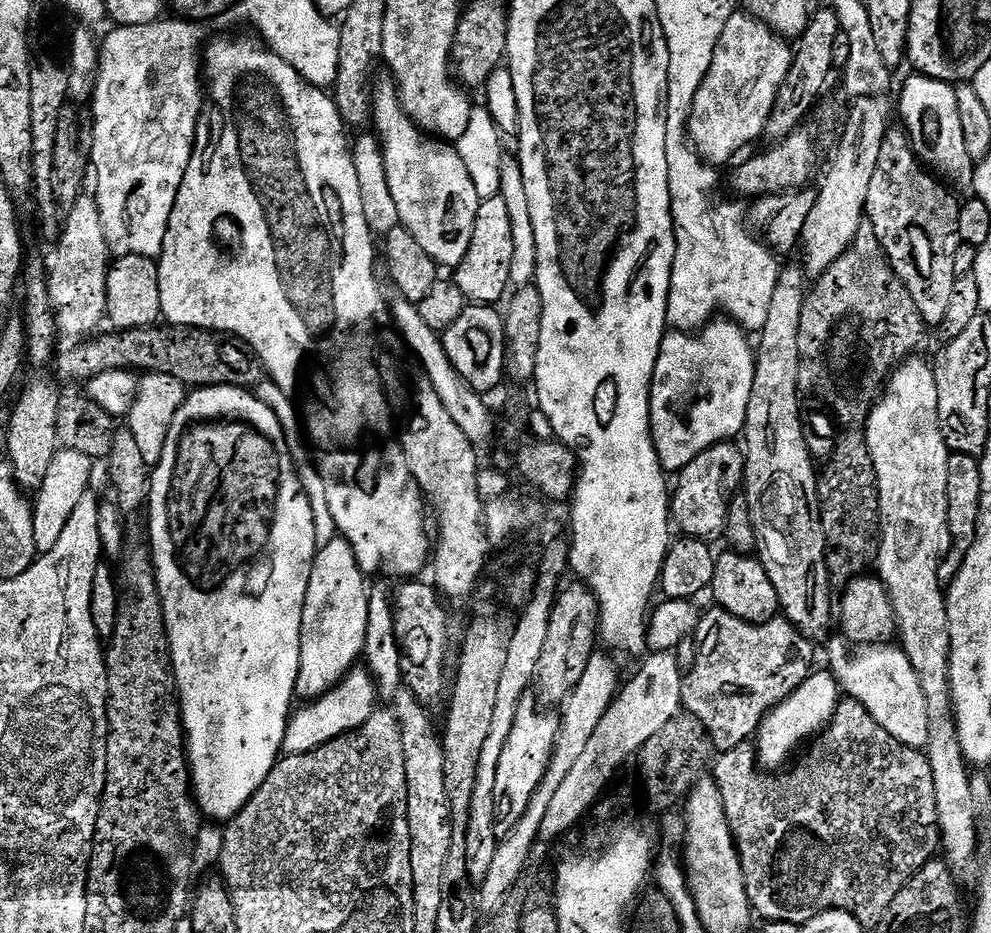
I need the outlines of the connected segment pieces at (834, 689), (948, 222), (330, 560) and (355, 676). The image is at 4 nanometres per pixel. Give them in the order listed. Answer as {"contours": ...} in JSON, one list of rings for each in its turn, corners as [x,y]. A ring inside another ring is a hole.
{"contours":[[[[813,671],[812,675],[806,678],[806,682],[794,694],[785,698],[778,707],[773,708],[760,723],[760,731],[754,737],[754,747],[761,769],[783,769],[780,767],[791,758],[792,751],[803,740],[811,741],[835,720],[841,699],[842,689],[831,671]]],[[[889,127],[884,135],[882,154],[874,179],[870,182],[867,215],[876,229],[880,245],[892,268],[907,285],[927,325],[943,325],[950,294],[958,279],[955,254],[961,241],[961,201],[957,193],[943,179],[937,178],[922,163],[909,133],[903,127]]],[[[342,538],[319,545],[316,561],[308,583],[308,593],[303,606],[302,638],[300,639],[300,666],[296,696],[312,700],[328,693],[351,670],[356,660],[365,653],[365,636],[369,626],[369,589],[364,588],[365,573],[360,571],[354,550]]],[[[364,668],[354,671],[338,688],[292,714],[286,738],[283,740],[283,753],[285,755],[308,753],[362,727],[377,711],[379,700],[379,691],[371,673]]]]}

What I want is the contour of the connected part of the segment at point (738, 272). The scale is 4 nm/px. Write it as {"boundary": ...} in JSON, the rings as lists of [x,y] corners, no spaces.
{"boundary":[[[684,152],[681,156],[672,154],[668,158],[672,218],[679,235],[688,239],[688,257],[672,267],[668,323],[673,329],[695,333],[721,308],[724,311],[721,313],[731,317],[748,334],[759,334],[764,331],[770,314],[781,261],[776,261],[777,253],[763,239],[755,240],[746,229],[716,228],[712,199],[716,196],[716,183],[720,180],[716,172],[719,171],[692,152]]]}

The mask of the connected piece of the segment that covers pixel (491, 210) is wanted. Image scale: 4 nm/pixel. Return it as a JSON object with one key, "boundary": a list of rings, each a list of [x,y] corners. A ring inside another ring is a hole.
{"boundary":[[[502,196],[480,201],[479,225],[466,258],[455,269],[454,279],[468,296],[469,301],[480,306],[496,306],[499,300],[509,295],[510,266],[514,257],[514,230],[511,229],[510,213]]]}

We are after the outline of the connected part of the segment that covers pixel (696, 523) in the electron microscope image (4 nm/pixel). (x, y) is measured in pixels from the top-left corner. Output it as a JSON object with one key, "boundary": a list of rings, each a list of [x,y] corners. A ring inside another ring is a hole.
{"boundary":[[[725,442],[714,445],[698,454],[689,465],[678,473],[674,491],[670,496],[670,516],[688,538],[709,538],[725,531],[728,526],[728,508],[732,497],[741,491],[744,484],[746,452],[739,443]]]}

